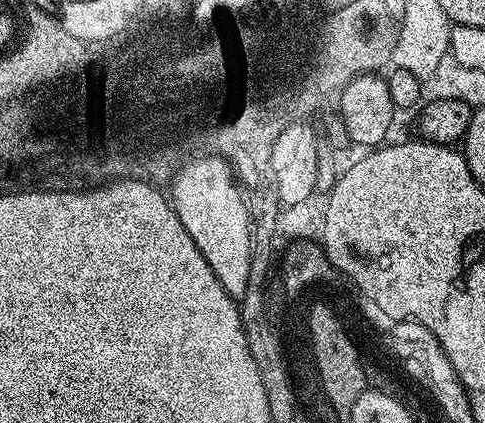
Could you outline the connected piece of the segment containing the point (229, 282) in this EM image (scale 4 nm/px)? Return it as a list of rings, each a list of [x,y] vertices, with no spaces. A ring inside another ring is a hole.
[[[207,153],[203,157],[204,159],[195,159],[192,163],[185,164],[183,168],[178,168],[179,176],[176,177],[171,191],[169,190],[169,202],[177,213],[181,225],[185,225],[185,233],[189,233],[189,237],[193,237],[193,245],[197,245],[197,249],[201,249],[201,257],[205,257],[205,261],[209,261],[209,269],[213,269],[217,281],[221,281],[225,293],[229,293],[231,299],[242,301],[248,298],[247,291],[252,285],[249,277],[252,261],[249,203],[237,182],[232,165],[215,154]]]

